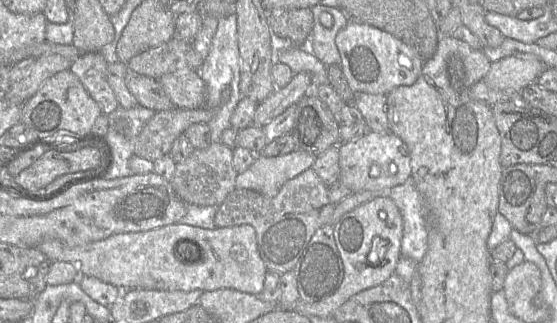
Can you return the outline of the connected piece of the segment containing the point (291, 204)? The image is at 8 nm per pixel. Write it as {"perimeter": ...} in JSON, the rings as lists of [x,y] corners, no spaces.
{"perimeter":[[[313,168],[288,180],[273,197],[265,196],[251,189],[234,188],[218,206],[214,224],[216,228],[251,225],[256,231],[258,251],[267,270],[283,274],[294,269],[315,231],[329,224],[336,204],[330,201],[327,189],[328,186],[324,184]]]}

